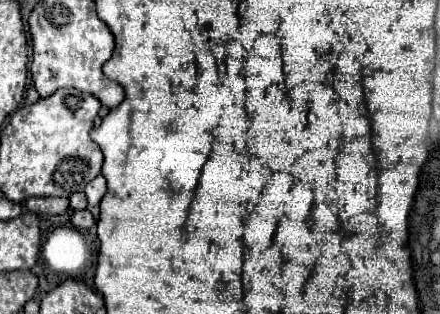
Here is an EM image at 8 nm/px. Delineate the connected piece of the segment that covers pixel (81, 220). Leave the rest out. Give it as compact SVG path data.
M84 209L84 211L74 211L72 215L70 215L70 221L72 221L72 225L76 227L76 229L90 229L96 221L94 221L94 217L92 217L92 213L88 211L88 209Z

